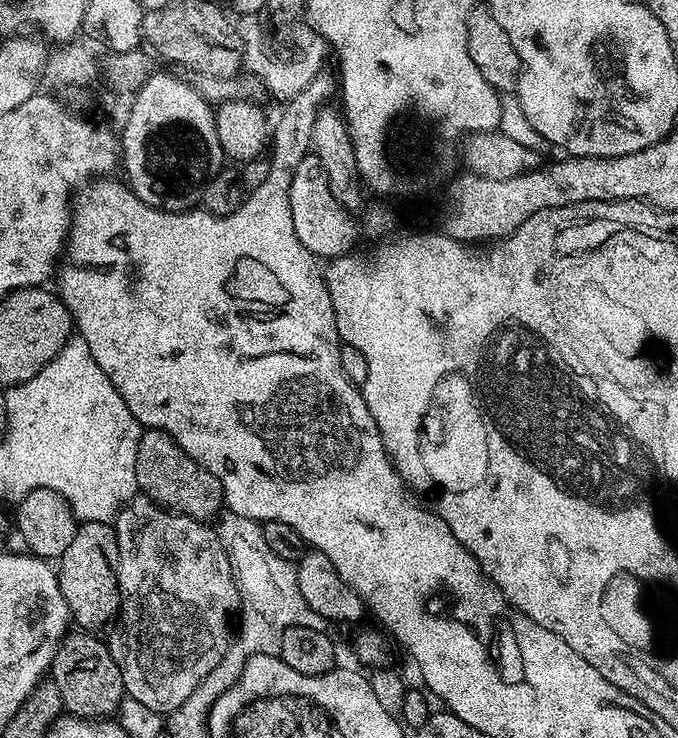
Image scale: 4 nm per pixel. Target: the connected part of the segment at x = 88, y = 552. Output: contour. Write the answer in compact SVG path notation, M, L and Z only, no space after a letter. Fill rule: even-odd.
M89 520L77 523L74 538L70 538L70 546L66 546L66 550L58 558L56 573L62 598L66 598L68 615L77 629L92 634L97 631L95 628L107 629L117 619L120 611L117 566L118 538L115 527L111 523Z

